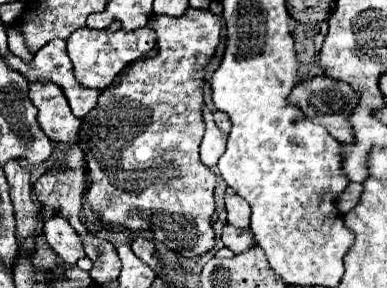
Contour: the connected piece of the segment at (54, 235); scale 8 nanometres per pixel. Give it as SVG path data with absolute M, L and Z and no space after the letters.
M49 217L43 227L45 239L51 245L51 249L63 259L65 267L71 267L77 263L79 257L85 257L83 241L79 233L69 225L67 219L63 217Z

